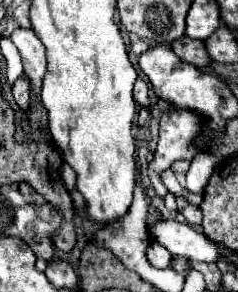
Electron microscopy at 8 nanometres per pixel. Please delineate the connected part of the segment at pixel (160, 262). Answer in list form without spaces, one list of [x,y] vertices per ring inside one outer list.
[[[152,241],[148,247],[148,261],[158,267],[158,269],[166,269],[172,261],[172,255],[166,247],[162,247],[158,241]]]

